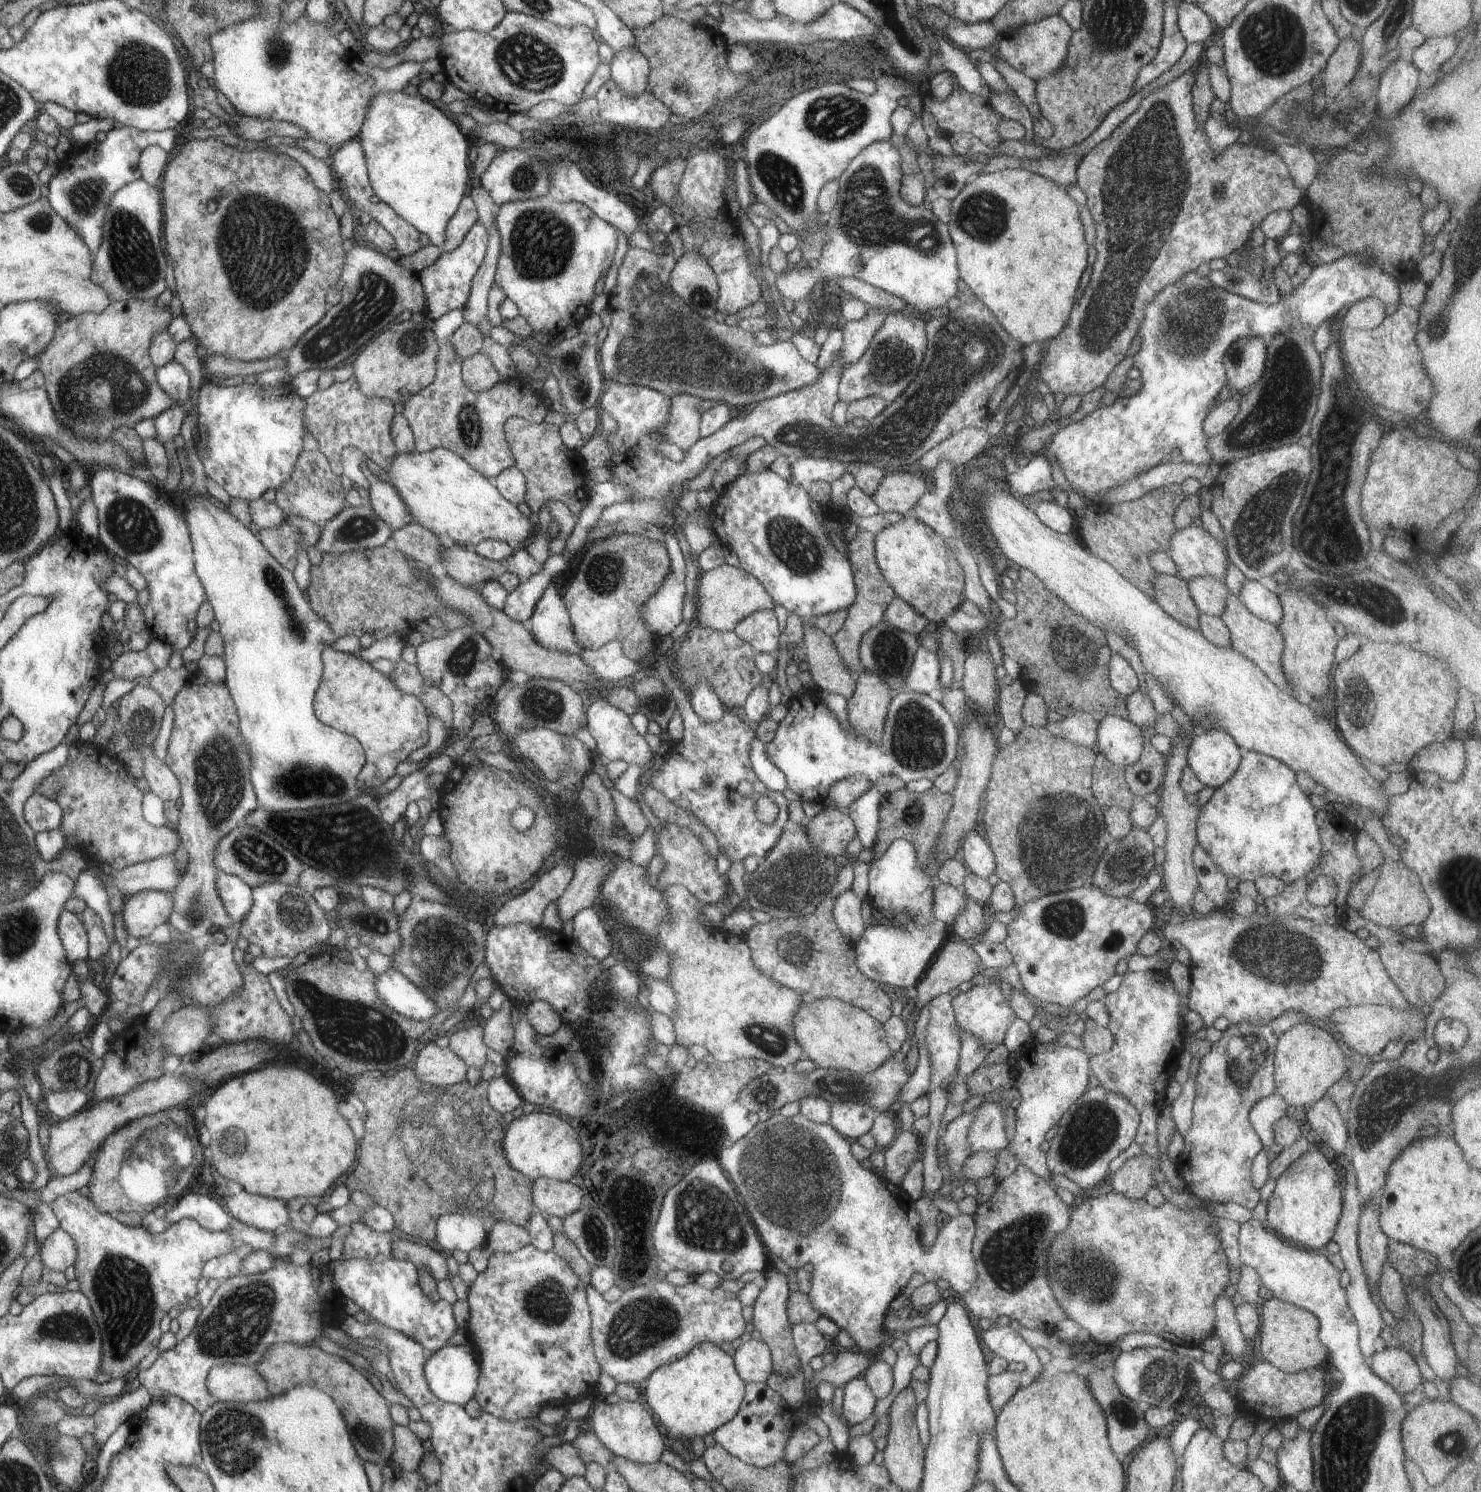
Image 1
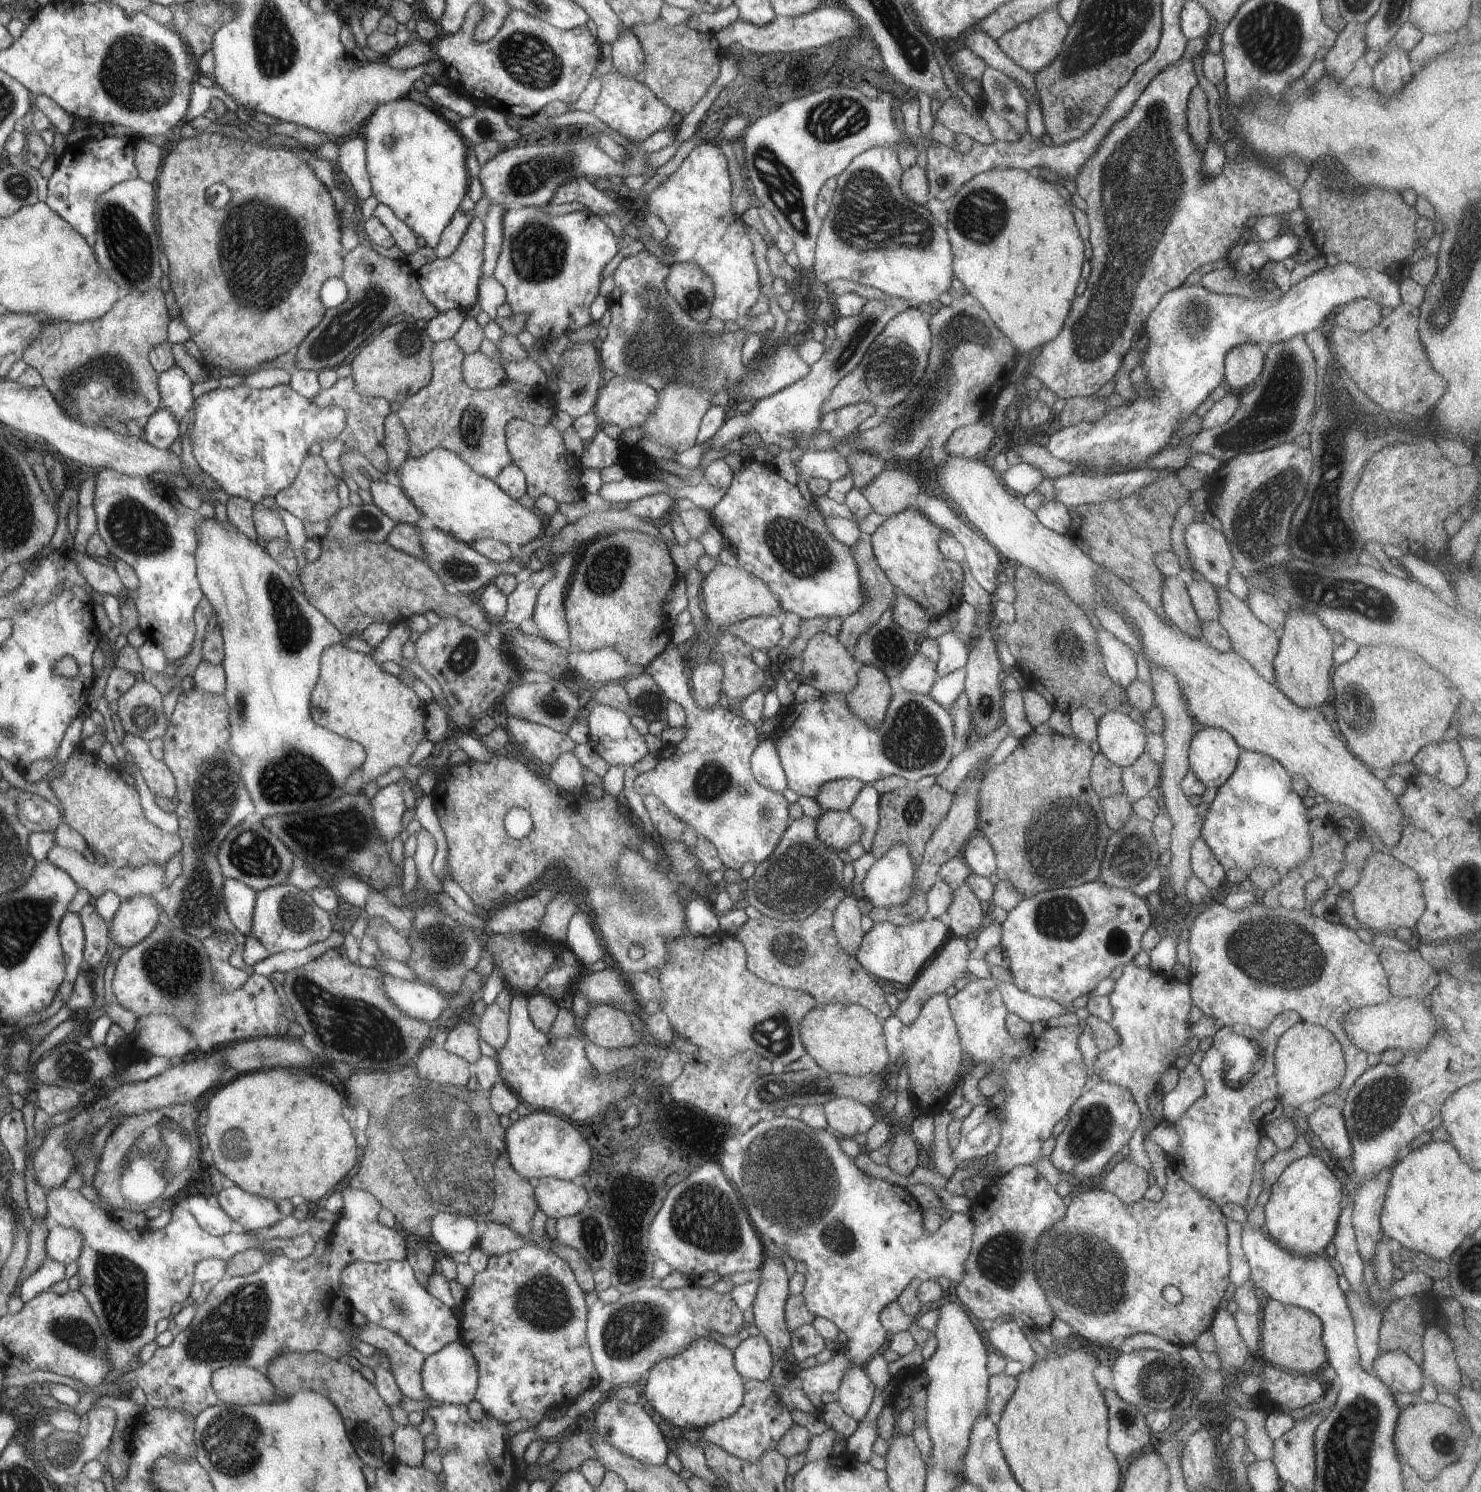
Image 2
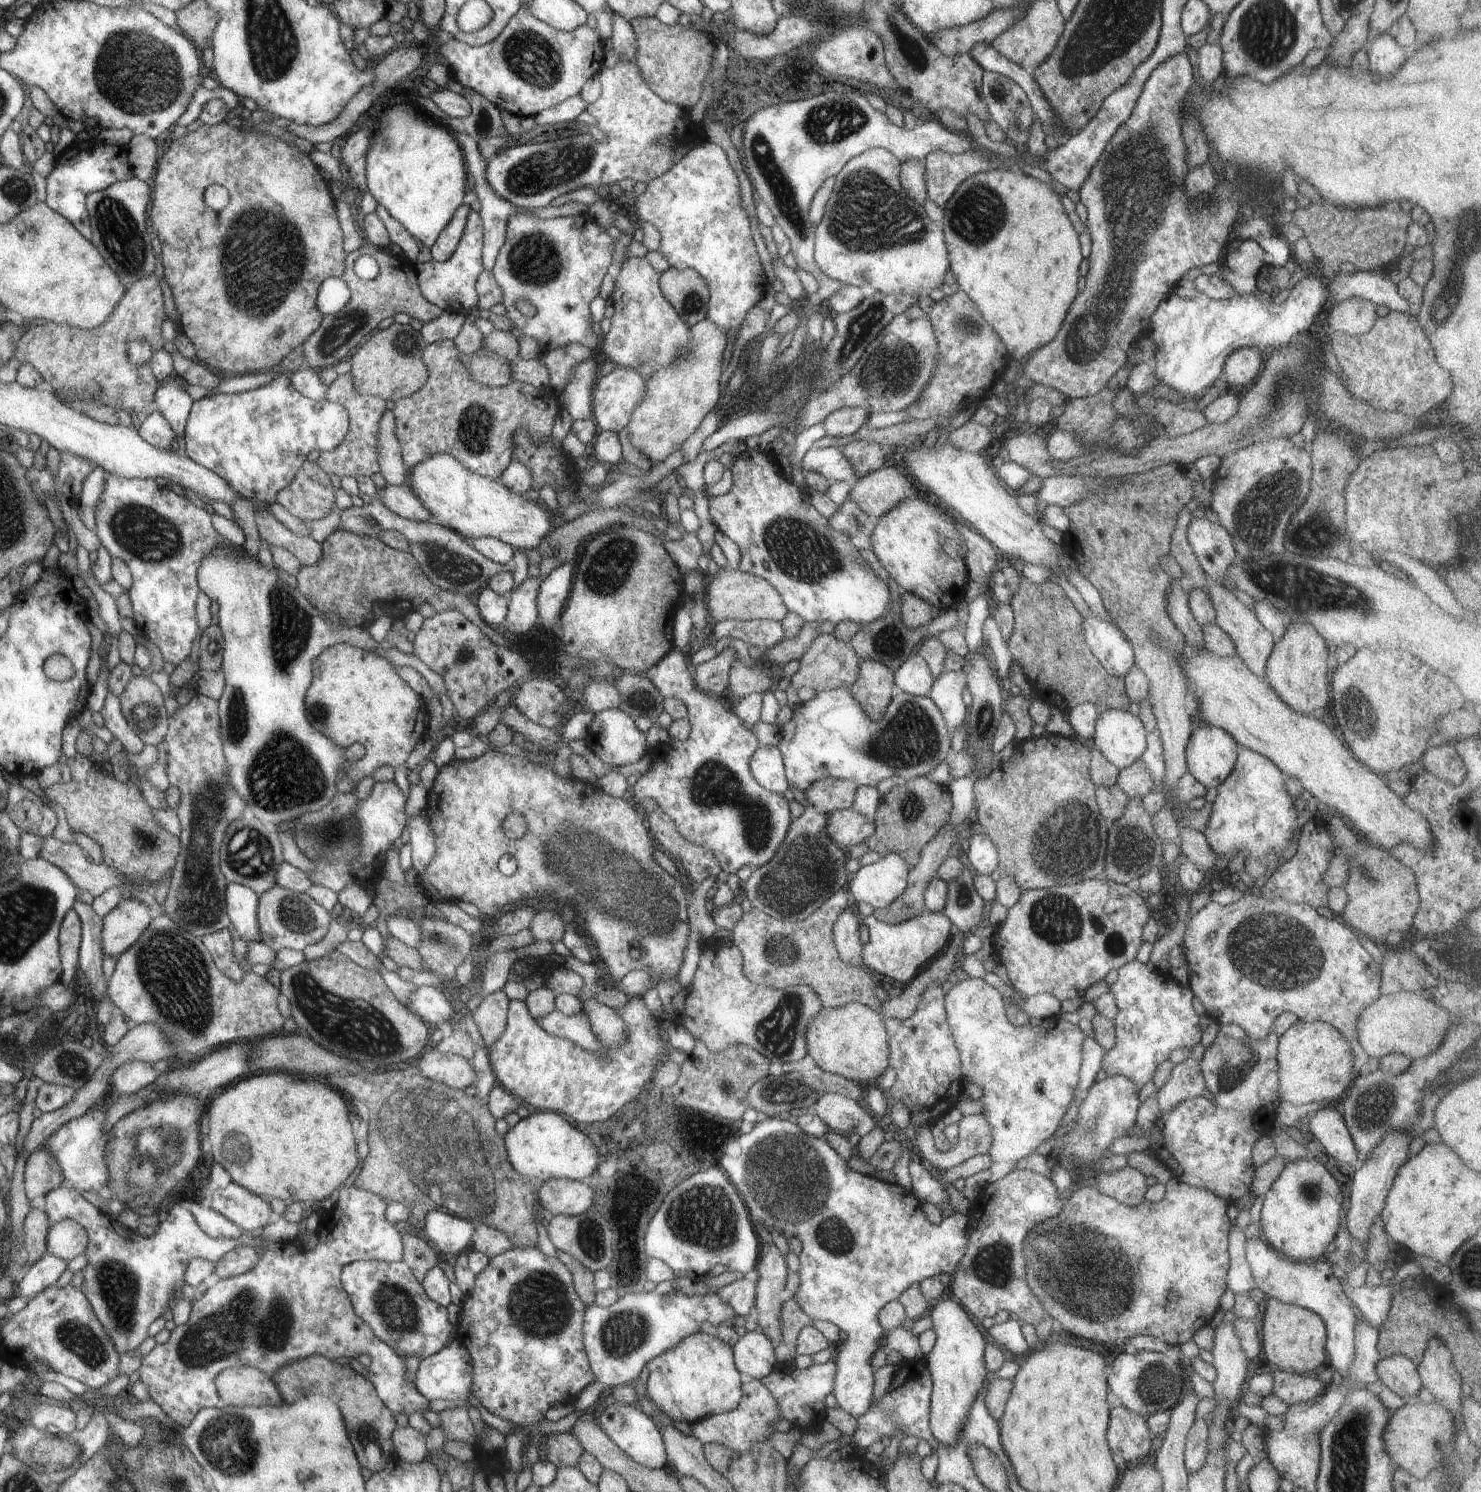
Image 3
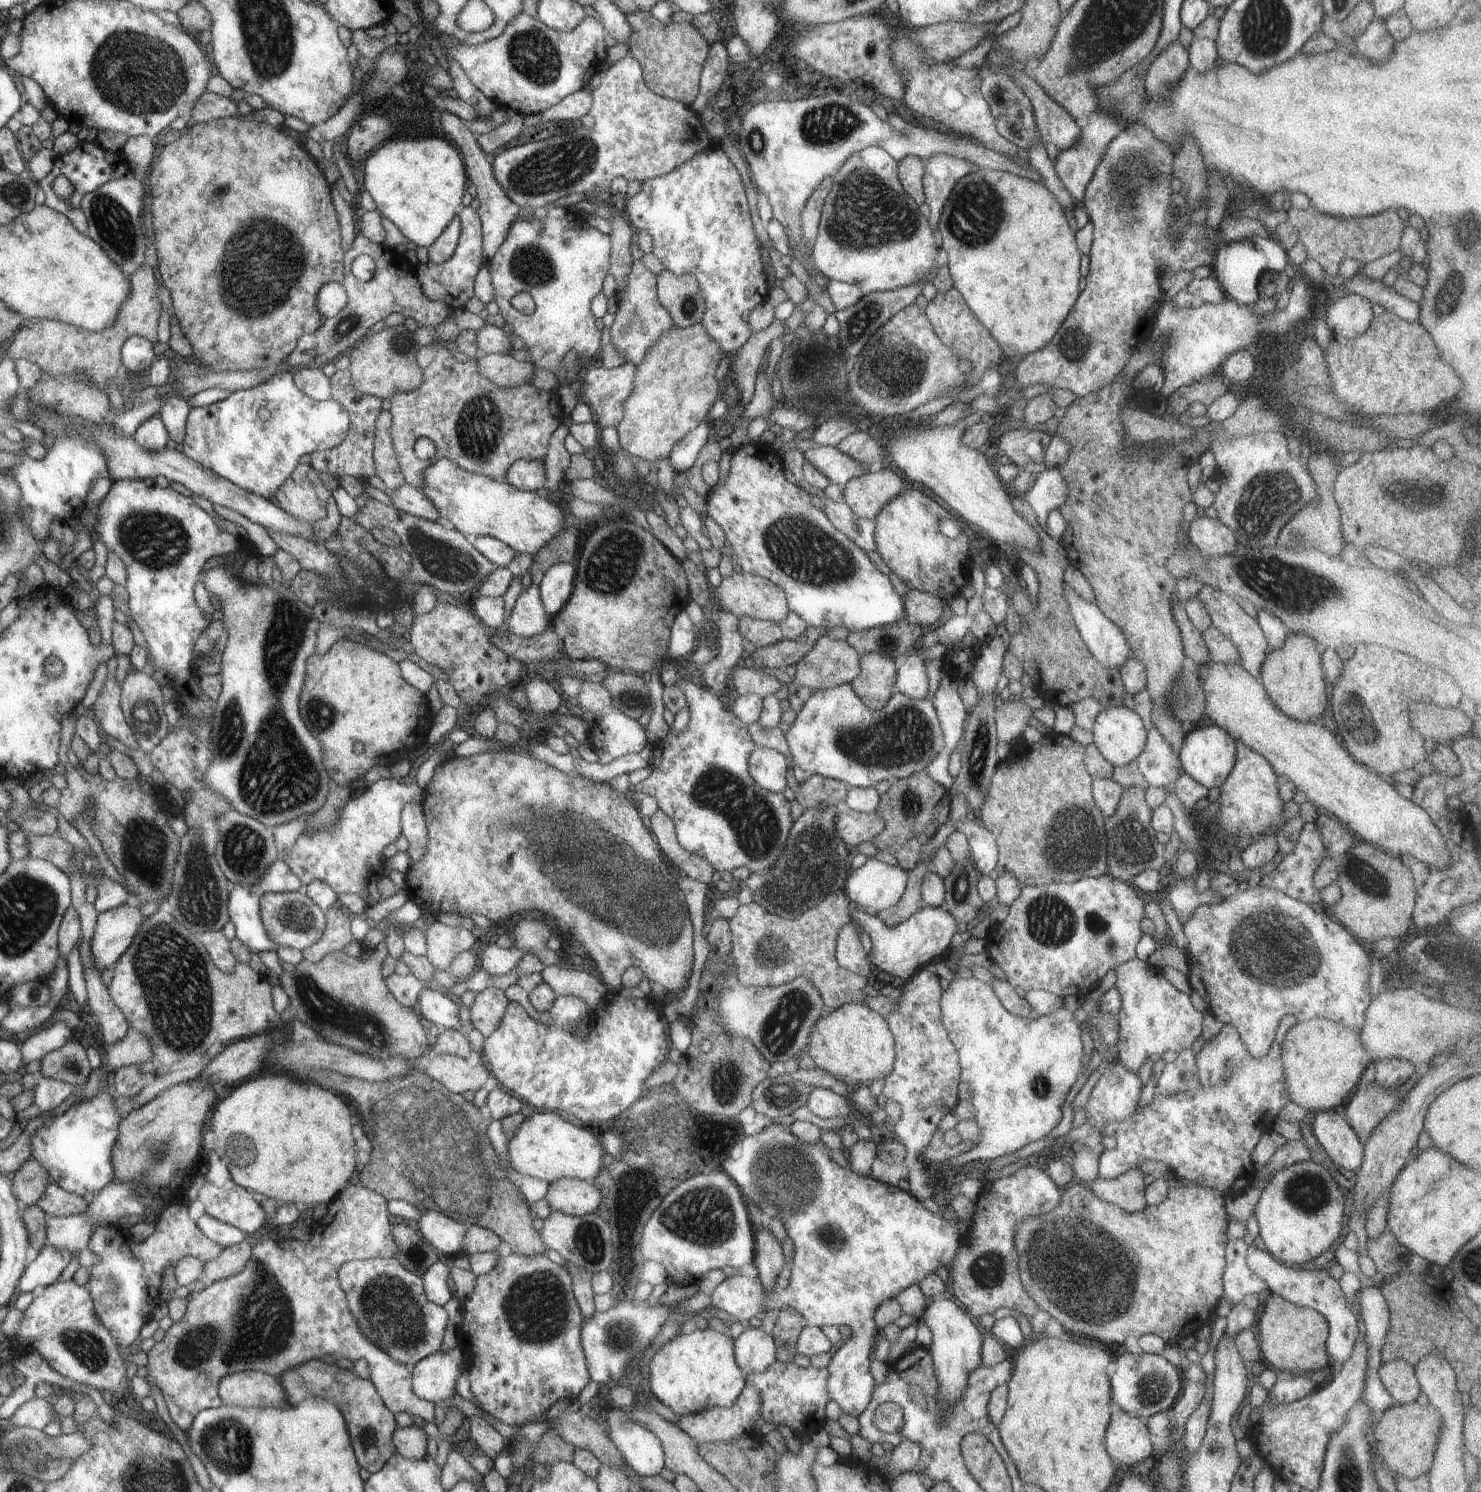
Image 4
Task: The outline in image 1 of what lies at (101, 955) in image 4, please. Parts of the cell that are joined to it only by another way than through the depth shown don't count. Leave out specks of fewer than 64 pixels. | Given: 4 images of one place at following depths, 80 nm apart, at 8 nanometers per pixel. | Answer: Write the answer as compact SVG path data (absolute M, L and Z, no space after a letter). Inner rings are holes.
M160 891L132 895L123 906L123 925L129 940L138 941L171 919L174 900Z

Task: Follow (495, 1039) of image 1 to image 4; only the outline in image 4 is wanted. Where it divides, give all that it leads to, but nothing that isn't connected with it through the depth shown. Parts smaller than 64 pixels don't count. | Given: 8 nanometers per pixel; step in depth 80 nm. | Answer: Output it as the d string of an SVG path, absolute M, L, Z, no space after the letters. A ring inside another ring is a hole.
M486 987L476 994L476 1000L469 1008L473 1028L478 1029L485 1038L499 1028L510 1001L504 991L496 987Z

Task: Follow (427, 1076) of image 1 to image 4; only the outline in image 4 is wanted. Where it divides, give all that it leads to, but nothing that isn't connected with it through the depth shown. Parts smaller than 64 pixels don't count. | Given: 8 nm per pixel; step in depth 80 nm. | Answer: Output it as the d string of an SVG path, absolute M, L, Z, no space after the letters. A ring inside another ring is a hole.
M449 1054L430 1056L428 1067L424 1070L429 1077L447 1085L456 1094L478 1091L488 1086L488 1070L482 1062L476 1061L476 1066L470 1066L464 1057Z

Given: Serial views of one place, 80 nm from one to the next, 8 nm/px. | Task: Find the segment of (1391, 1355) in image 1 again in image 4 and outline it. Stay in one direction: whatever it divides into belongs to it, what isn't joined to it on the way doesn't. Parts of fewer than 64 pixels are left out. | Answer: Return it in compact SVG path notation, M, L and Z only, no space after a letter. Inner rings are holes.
M1396 1359L1383 1362L1378 1369L1380 1380L1396 1404L1413 1403L1421 1391L1415 1367L1408 1361Z

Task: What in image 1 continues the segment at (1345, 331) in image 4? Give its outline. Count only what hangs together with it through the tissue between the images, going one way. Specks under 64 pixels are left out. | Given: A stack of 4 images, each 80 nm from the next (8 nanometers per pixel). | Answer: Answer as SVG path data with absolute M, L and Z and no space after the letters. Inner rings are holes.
M1376 297L1360 299L1349 308L1342 316L1344 326L1358 330L1372 330L1382 324L1387 317L1384 310L1386 305Z

